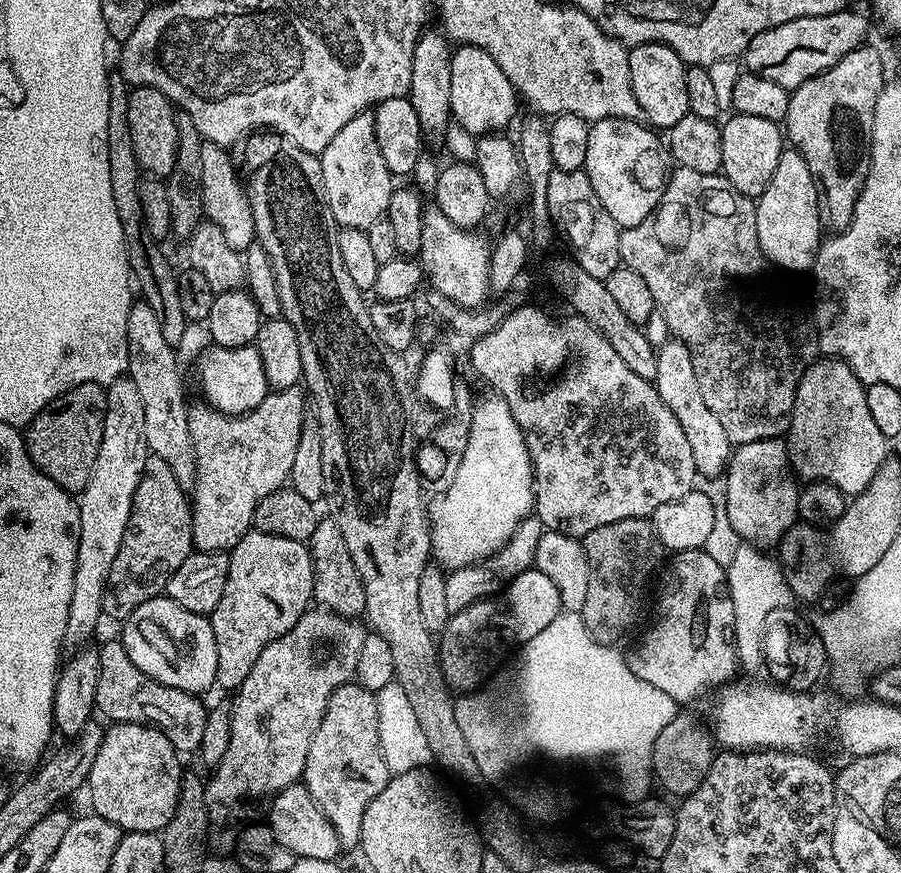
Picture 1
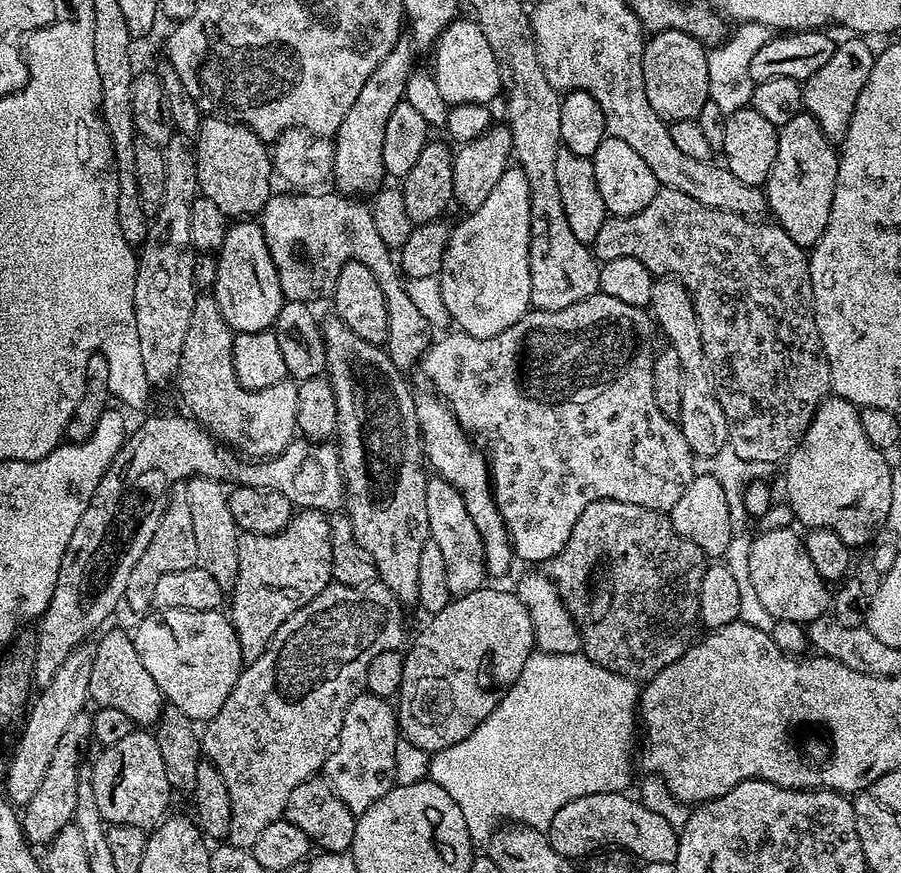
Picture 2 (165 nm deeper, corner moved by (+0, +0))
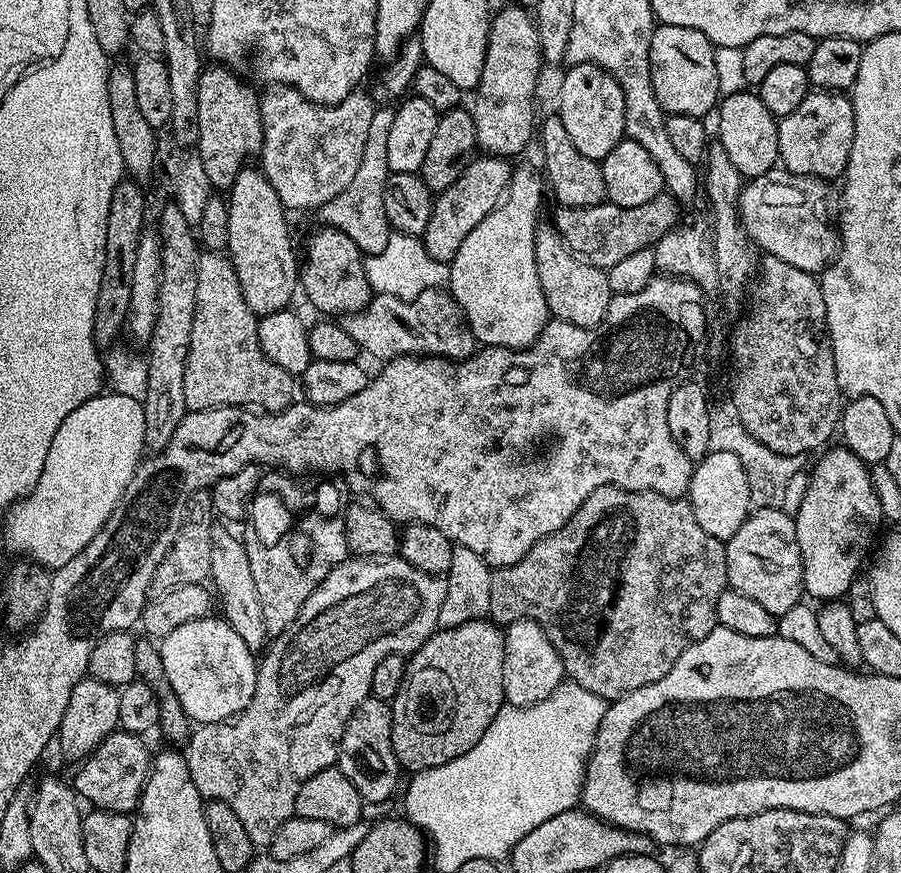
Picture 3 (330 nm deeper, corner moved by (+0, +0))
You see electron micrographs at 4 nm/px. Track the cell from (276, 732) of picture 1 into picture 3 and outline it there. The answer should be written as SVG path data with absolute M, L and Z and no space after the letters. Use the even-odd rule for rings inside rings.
M399 555L387 558L349 558L344 560L334 570L330 570L330 574L326 574L326 578L314 590L314 594L310 594L310 598L306 598L298 618L294 618L294 622L290 622L288 629L280 636L275 637L267 645L263 655L259 657L254 698L250 698L248 705L237 716L231 716L222 722L201 724L191 729L191 735L183 745L182 755L190 770L190 778L194 778L194 786L198 786L201 796L208 800L226 802L226 806L230 806L230 810L234 810L234 814L238 814L238 819L242 821L246 834L250 834L250 842L253 846L271 845L274 834L278 834L278 826L282 826L282 822L286 822L291 816L296 815L294 801L298 798L298 790L302 790L302 785L308 779L314 778L314 774L318 774L318 770L326 770L337 763L346 722L350 722L350 714L354 714L356 707L363 700L369 699L372 690L370 678L374 678L374 666L378 666L378 662L382 662L382 658L386 658L390 654L411 654L418 651L431 638L432 633L437 631L438 610L442 610L442 598L446 598L447 589L448 581L444 576L432 576L429 572L418 570L407 564L405 560L401 560Z

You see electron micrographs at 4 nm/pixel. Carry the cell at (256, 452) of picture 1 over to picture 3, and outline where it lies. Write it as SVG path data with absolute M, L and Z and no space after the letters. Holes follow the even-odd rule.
M204 254L196 263L198 290L190 350L186 358L184 393L189 412L225 406L251 406L265 412L281 412L293 403L297 381L262 350L258 342L257 313L246 306L231 259L224 254Z

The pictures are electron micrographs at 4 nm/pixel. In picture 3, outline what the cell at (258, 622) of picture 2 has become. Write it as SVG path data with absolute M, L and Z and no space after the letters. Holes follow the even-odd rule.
M280 470L265 471L262 482L248 510L248 540L243 546L250 558L250 574L254 574L254 586L258 586L258 602L262 602L262 618L266 618L266 630L269 637L280 636L298 618L306 598L341 562L349 559L346 542L343 511L345 501L340 501L340 492L332 484L316 484L313 488L303 488L295 484L291 475Z

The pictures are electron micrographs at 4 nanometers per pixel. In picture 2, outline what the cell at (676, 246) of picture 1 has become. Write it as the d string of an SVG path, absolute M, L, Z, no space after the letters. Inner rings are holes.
M657 187L650 206L638 210L638 214L629 216L609 215L602 222L602 230L598 230L598 238L594 245L594 255L597 261L611 260L613 256L629 256L638 258L646 270L652 272L656 278L671 278L686 286L690 298L694 302L694 314L698 314L698 330L702 330L702 350L706 354L708 369L712 375L712 385L716 391L718 402L722 406L722 414L726 414L726 426L728 427L728 447L738 454L738 458L747 460L749 465L776 464L787 461L790 453L802 442L818 406L827 400L832 392L832 379L830 378L830 366L824 353L824 347L820 344L820 335L816 325L816 315L812 309L812 283L810 282L810 270L808 269L809 253L786 234L780 225L775 222L763 224L760 218L743 216L730 210L718 210L714 206L702 206L702 202L694 202L690 194L682 194L682 190L670 190Z

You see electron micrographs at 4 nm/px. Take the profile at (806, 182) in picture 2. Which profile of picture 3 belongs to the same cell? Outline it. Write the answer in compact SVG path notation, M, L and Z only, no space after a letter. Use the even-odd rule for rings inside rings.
M809 90L806 98L802 98L802 102L794 110L790 110L790 114L779 117L778 120L779 163L794 174L817 176L825 182L832 182L835 176L836 179L843 177L850 158L850 146L853 142L854 106L844 92Z

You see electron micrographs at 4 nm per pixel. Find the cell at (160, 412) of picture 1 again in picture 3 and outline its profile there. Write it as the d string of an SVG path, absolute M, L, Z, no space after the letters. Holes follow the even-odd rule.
M220 535L213 539L210 580L216 583L219 601L221 598L224 602L223 619L228 621L228 625L238 633L242 642L246 642L253 654L259 653L269 643L270 637L266 630L266 618L262 618L262 602L258 602L258 586L254 586L254 574L250 574L248 551L239 539L236 541L232 536Z

